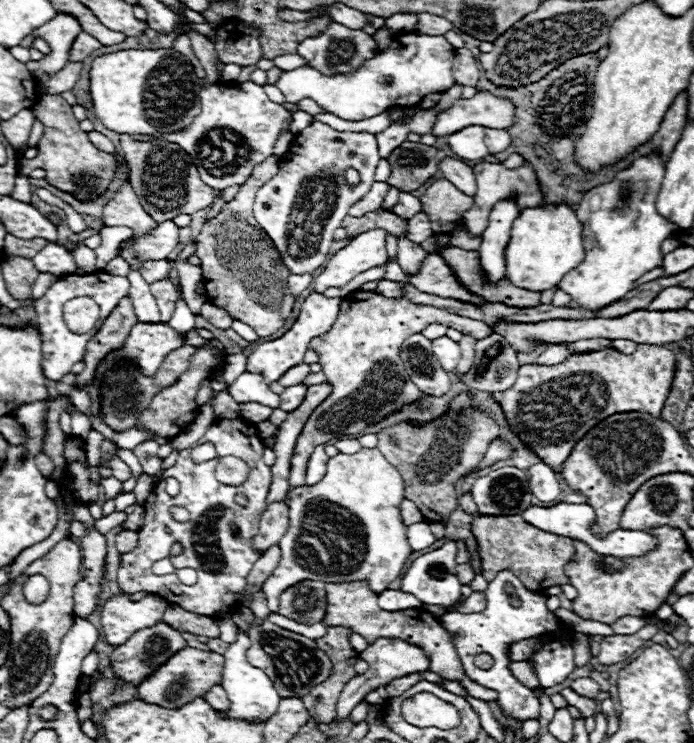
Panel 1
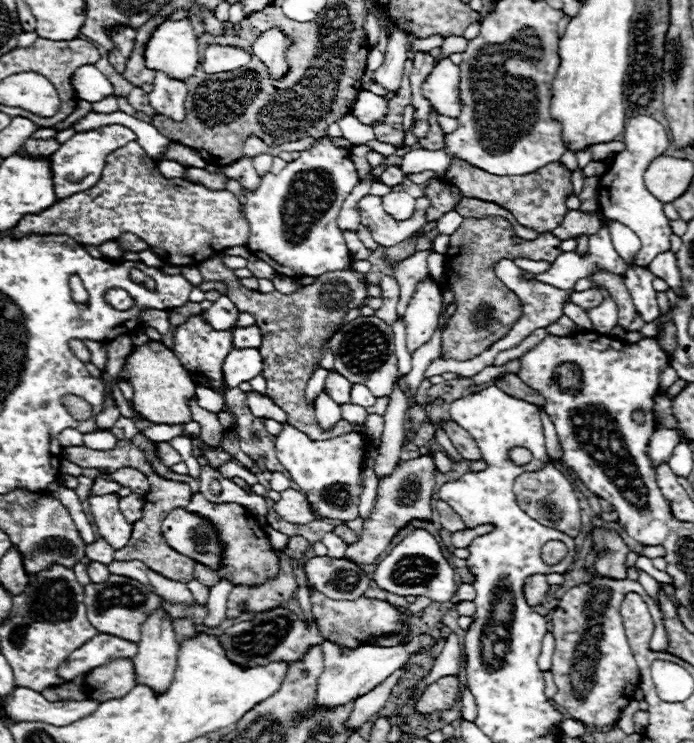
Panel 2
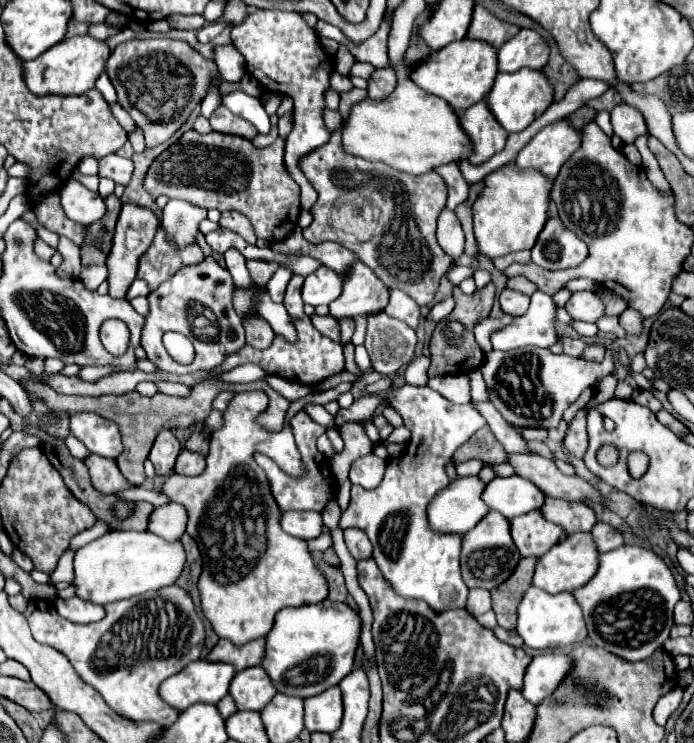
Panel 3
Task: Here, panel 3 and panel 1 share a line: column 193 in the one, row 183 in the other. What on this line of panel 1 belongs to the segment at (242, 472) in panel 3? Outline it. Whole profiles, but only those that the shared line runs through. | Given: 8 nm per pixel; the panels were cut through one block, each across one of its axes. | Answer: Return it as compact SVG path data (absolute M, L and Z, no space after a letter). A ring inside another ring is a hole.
M480 162L474 166L474 174L476 174L476 184L478 184L478 192L474 198L472 208L462 216L462 222L466 224L466 228L470 230L470 234L482 234L486 230L486 222L488 222L488 214L492 210L492 206L512 194L518 196L518 208L530 208L530 206L538 206L544 202L540 190L538 190L538 182L534 176L534 170L530 166L520 166L516 170L506 170L502 164L488 164L488 162Z

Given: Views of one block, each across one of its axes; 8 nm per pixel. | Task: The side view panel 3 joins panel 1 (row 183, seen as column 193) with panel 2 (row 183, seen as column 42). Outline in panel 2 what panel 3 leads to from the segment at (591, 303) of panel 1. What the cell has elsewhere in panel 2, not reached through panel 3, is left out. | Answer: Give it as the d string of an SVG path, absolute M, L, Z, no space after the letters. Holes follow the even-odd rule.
M634 116L626 122L624 144L626 148L618 152L614 162L608 166L606 174L600 178L600 186L598 186L600 212L610 220L622 222L624 226L628 226L638 234L642 248L638 250L634 264L646 268L658 254L670 250L672 228L670 228L670 220L664 216L664 202L652 198L652 194L644 186L642 174L646 172L652 158L662 156L670 148L670 136L658 120L650 116Z

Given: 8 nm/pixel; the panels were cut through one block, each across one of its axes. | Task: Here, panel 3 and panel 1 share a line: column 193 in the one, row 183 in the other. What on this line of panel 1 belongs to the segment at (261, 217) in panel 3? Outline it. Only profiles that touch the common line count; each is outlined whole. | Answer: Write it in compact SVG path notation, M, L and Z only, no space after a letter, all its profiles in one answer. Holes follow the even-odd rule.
M120 134L120 148L130 166L130 186L156 222L172 220L178 214L194 214L214 202L216 190L200 180L192 158L180 146L166 140L134 140L128 134Z

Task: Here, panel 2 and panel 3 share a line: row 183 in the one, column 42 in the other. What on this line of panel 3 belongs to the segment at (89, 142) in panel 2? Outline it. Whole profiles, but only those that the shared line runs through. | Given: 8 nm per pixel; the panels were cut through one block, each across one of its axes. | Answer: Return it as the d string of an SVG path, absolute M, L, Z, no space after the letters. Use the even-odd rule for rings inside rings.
M74 36L68 40L62 40L60 44L54 44L54 48L46 50L34 60L28 60L22 64L22 78L28 86L28 90L36 96L80 96L94 88L96 78L106 66L106 60L110 56L110 50L106 42L94 40L90 36Z

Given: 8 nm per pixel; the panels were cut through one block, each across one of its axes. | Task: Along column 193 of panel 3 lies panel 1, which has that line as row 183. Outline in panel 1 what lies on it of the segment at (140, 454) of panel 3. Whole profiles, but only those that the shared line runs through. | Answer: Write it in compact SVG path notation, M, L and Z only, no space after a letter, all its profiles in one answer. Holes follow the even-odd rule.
M402 142L392 150L388 162L392 166L392 174L386 184L398 186L402 192L414 192L436 174L438 150L420 142Z

